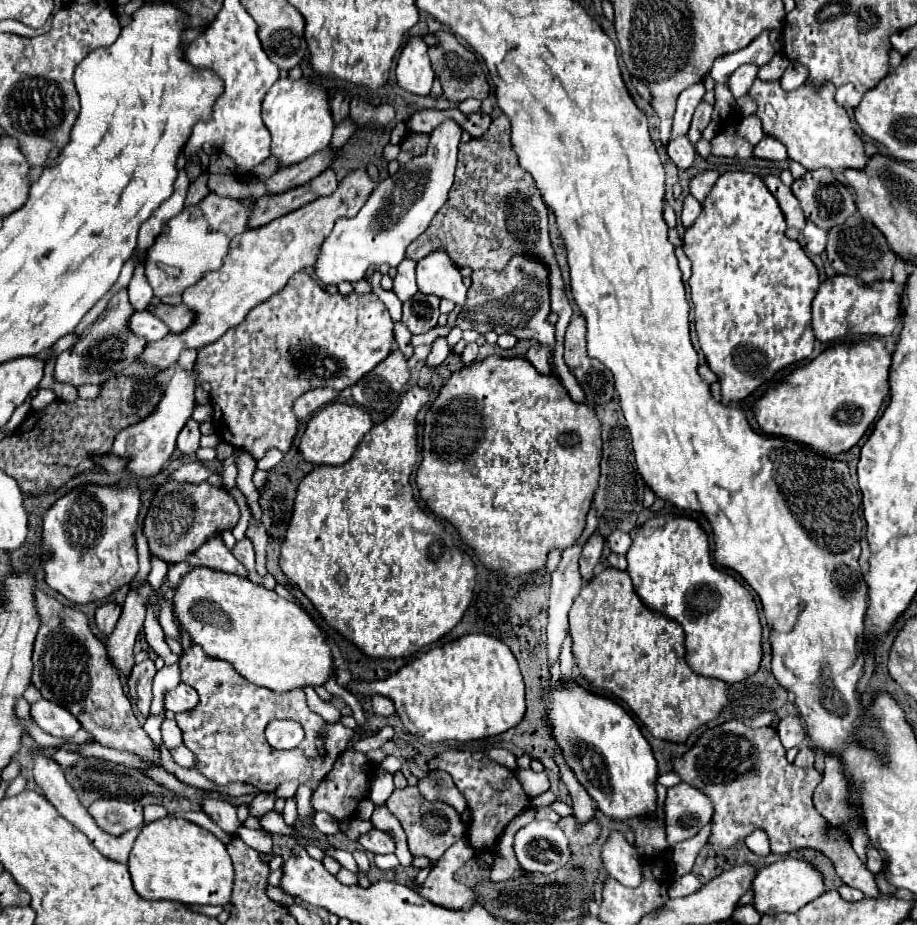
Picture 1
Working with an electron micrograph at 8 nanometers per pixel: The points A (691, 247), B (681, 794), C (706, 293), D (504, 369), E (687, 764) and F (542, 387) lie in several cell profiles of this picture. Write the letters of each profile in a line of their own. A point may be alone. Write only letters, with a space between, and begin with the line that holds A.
A C
B
D F
E

